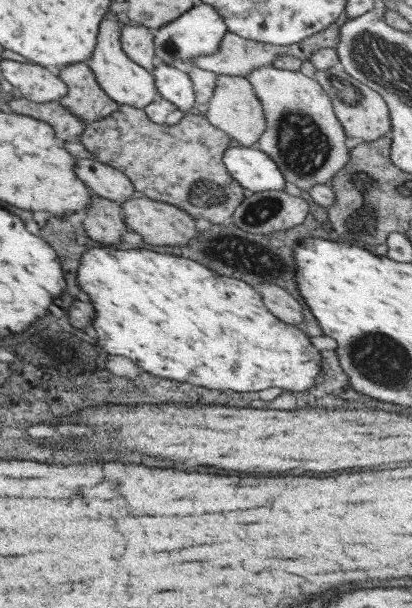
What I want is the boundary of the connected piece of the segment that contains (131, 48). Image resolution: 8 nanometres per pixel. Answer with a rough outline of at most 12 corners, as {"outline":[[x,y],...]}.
{"outline":[[122,25],[125,54],[150,73],[156,54],[153,30]]}

